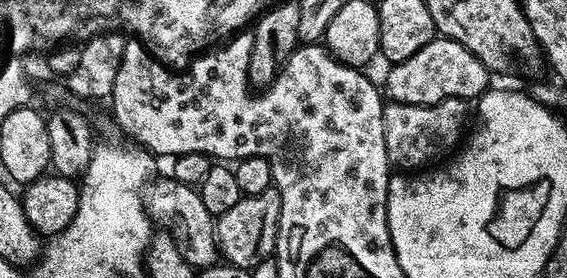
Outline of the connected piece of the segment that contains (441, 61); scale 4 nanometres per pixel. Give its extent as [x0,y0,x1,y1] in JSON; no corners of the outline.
[383,38,490,104]

